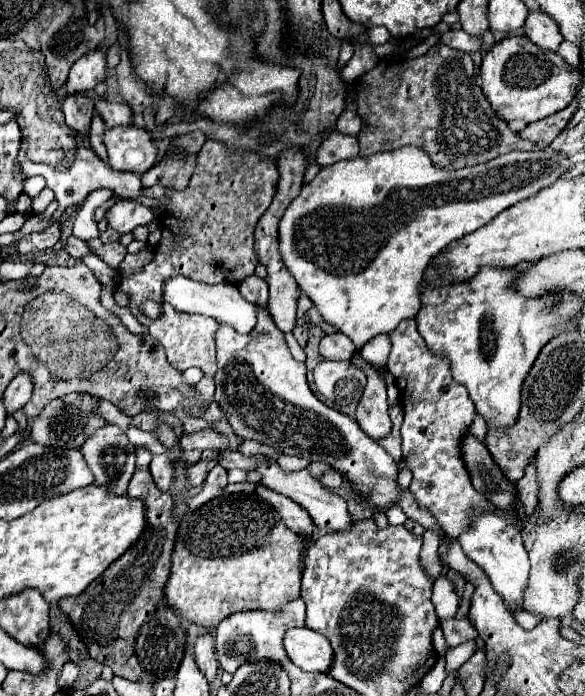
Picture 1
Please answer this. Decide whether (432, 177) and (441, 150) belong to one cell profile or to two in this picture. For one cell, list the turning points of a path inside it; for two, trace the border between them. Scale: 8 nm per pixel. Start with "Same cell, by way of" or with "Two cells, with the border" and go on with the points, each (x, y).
Two cells, with the border (384, 152), (412, 145), (426, 151), (427, 155), (431, 158), (431, 163), (434, 163), (435, 167), (448, 170), (459, 170), (483, 164), (495, 158)

